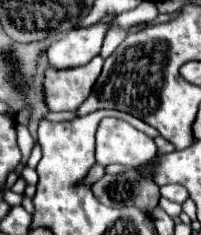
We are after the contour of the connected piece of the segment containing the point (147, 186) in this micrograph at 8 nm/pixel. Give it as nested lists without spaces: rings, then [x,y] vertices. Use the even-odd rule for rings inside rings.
[[[162,136],[154,139],[157,143],[157,155],[147,163],[147,169],[139,173],[137,169],[127,169],[117,175],[105,175],[97,183],[93,183],[93,193],[99,201],[105,201],[107,207],[115,207],[119,203],[127,207],[141,209],[143,213],[151,213],[159,203],[159,185],[153,181],[153,165],[165,153],[173,152],[173,145]]]

